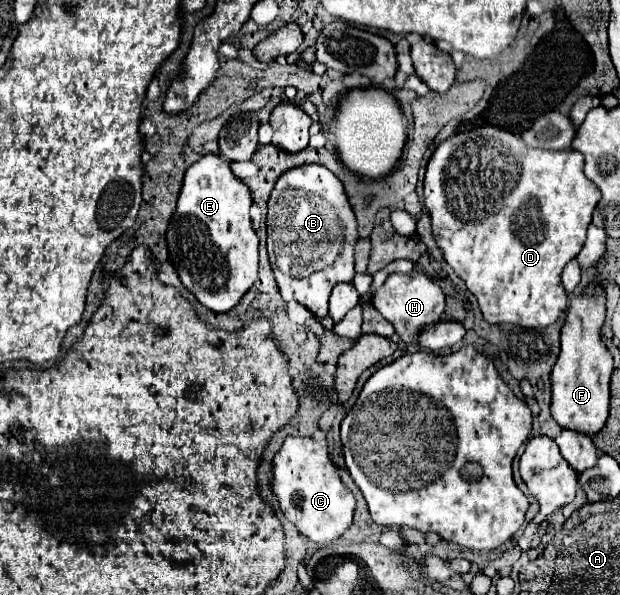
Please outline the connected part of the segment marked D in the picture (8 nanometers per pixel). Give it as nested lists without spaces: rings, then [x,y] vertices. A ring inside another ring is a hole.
[[[484,126],[484,128],[478,128],[478,130],[470,130],[470,132],[460,132],[460,134],[450,136],[442,144],[438,144],[436,150],[432,152],[430,160],[428,160],[426,176],[424,176],[424,206],[430,210],[434,238],[438,242],[440,250],[444,252],[444,260],[466,282],[468,290],[478,298],[484,320],[490,322],[490,324],[510,322],[510,324],[518,324],[518,326],[524,326],[524,328],[544,328],[548,324],[554,324],[564,314],[564,310],[568,306],[568,294],[562,286],[560,274],[562,274],[562,268],[566,266],[566,262],[576,258],[576,254],[580,252],[580,248],[584,244],[586,228],[592,220],[592,212],[594,212],[598,200],[600,200],[600,190],[584,176],[584,156],[580,152],[576,152],[576,150],[530,148],[530,146],[524,144],[524,140],[518,134],[512,134],[512,132],[496,128],[496,126]],[[472,140],[476,140],[476,150],[478,150],[476,158],[470,158],[470,154],[464,152],[466,142],[472,142]]]

